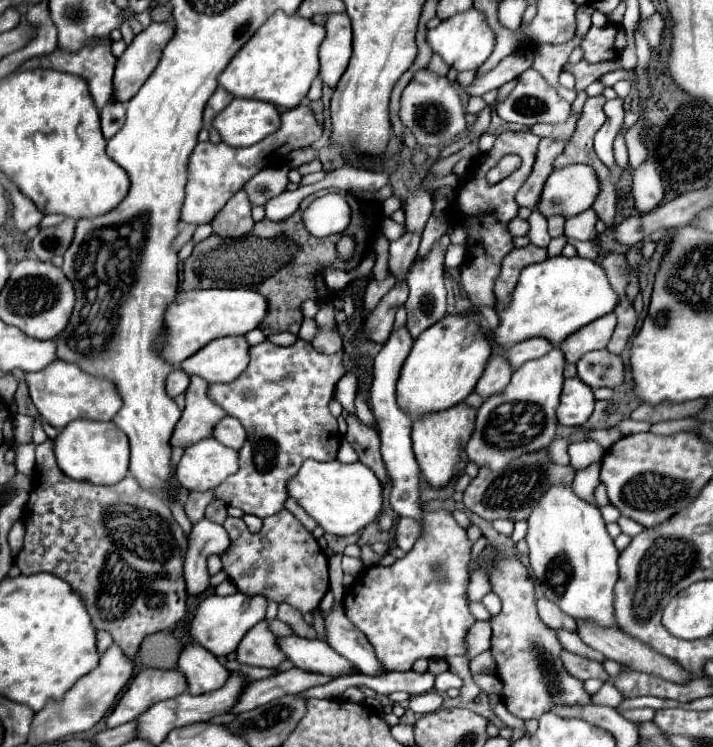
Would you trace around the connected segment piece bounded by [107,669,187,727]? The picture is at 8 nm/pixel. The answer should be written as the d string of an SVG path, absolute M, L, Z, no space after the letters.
M141 669L107 717L107 727L135 721L153 703L177 697L187 689L181 671L175 669Z

